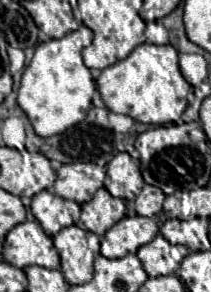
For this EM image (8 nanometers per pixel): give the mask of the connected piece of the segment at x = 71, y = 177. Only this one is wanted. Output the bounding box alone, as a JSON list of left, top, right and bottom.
[54,163,104,203]

